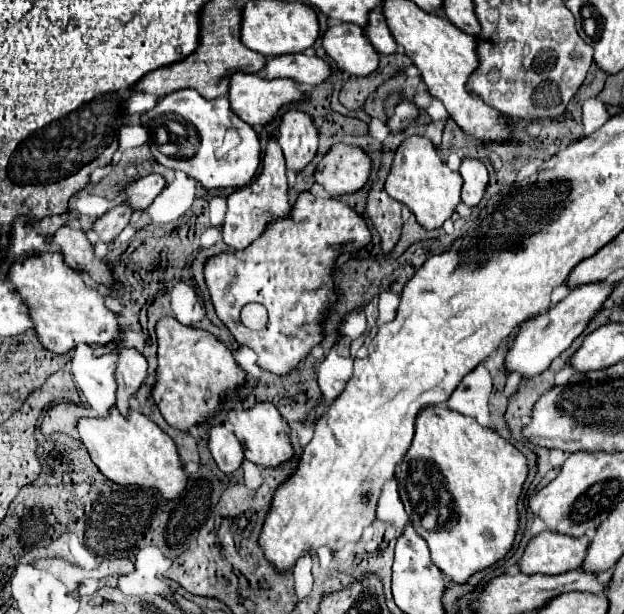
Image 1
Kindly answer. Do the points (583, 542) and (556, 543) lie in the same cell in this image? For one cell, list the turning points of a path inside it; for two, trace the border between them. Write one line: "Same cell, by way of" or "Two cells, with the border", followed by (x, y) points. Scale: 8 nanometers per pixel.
Same cell, by way of (570, 545)

